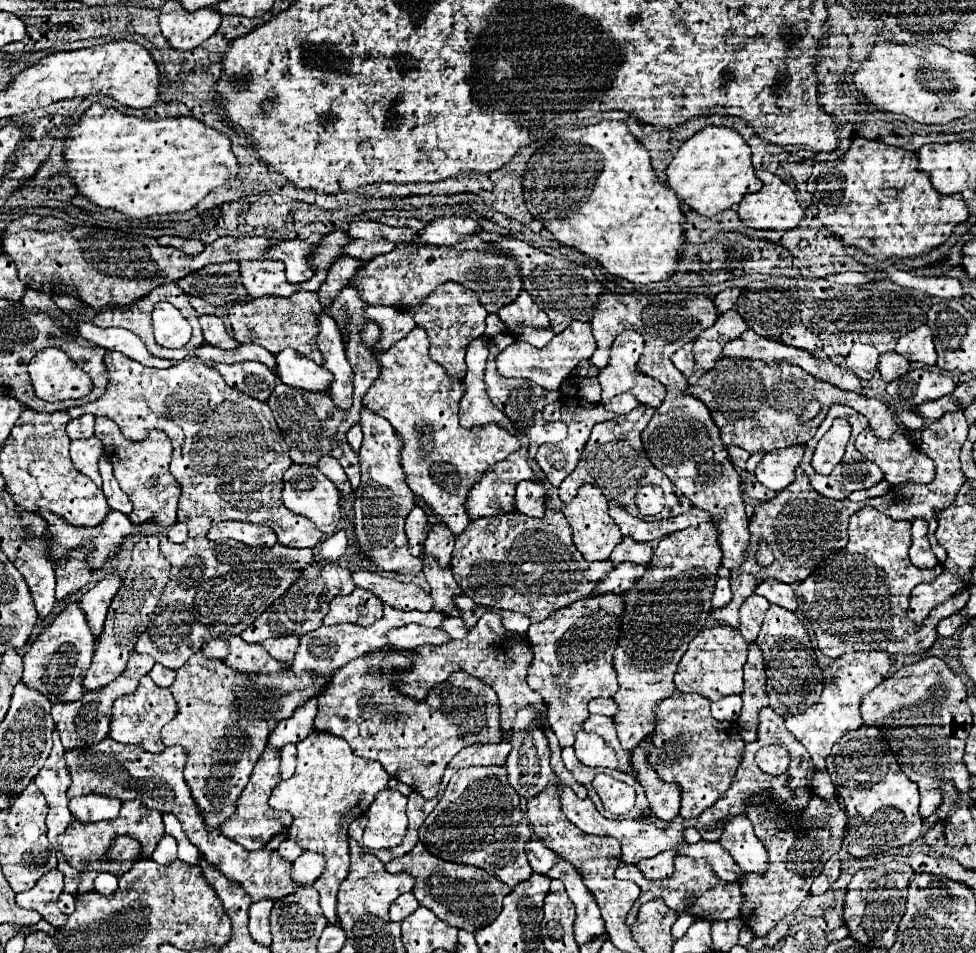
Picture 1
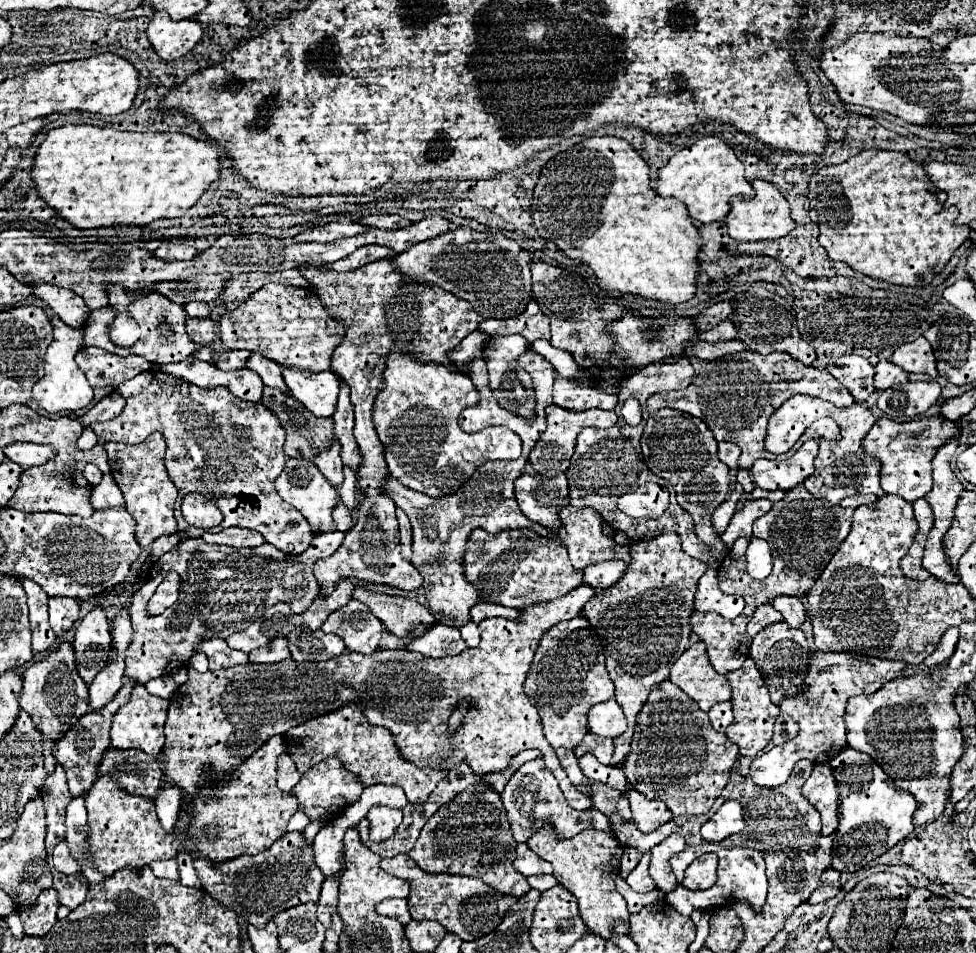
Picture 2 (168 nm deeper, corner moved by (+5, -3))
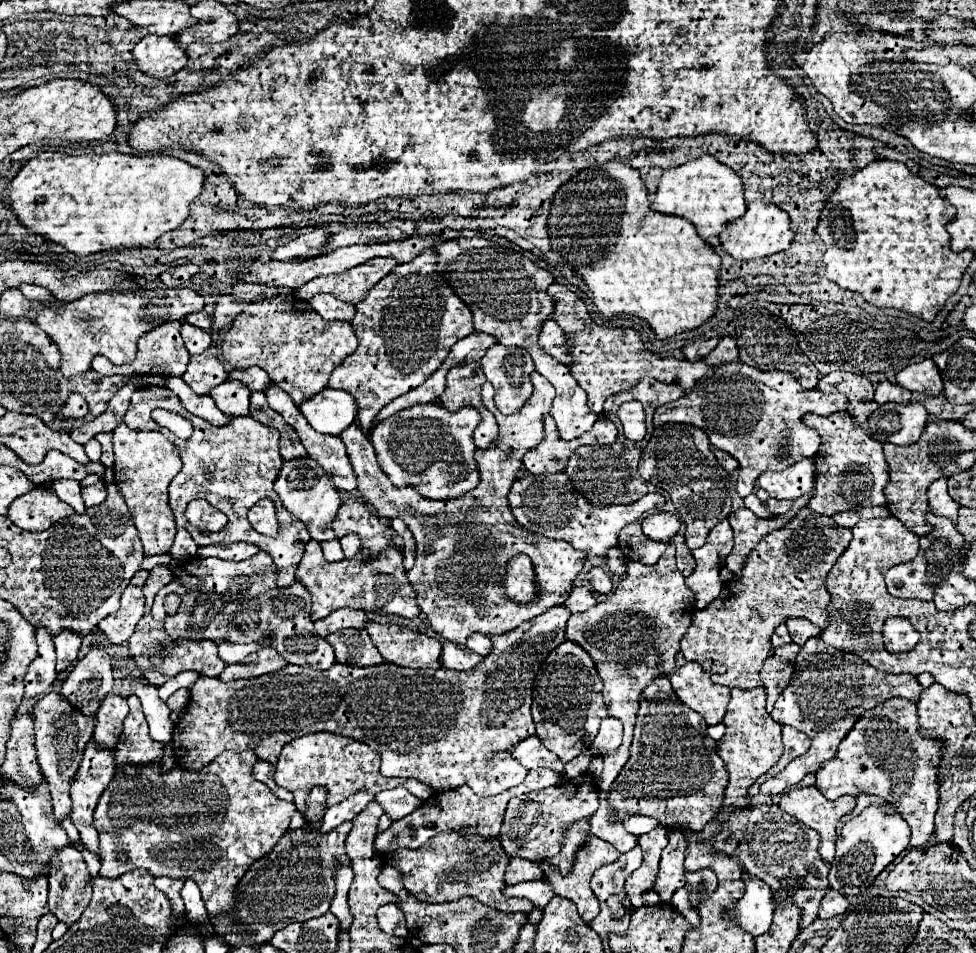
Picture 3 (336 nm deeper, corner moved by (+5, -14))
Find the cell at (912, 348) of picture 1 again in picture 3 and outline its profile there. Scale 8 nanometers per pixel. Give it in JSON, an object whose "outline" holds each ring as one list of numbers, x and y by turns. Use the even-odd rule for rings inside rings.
{"outline":[[931,358,911,364,897,374,897,384,909,392,919,392,927,396,941,396,943,380]]}

